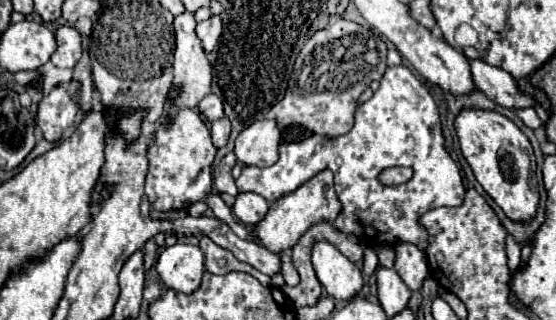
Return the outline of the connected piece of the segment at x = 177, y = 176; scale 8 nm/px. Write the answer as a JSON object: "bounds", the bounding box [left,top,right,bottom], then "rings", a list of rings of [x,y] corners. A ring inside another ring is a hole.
{"bounds":[145,108,259,242],"rings":[[[177,108],[173,112],[173,120],[163,120],[155,132],[155,138],[147,150],[147,160],[149,160],[149,170],[147,170],[147,182],[145,182],[145,194],[149,198],[151,210],[167,212],[167,210],[185,210],[193,202],[205,202],[213,214],[229,224],[229,228],[245,240],[259,242],[251,236],[251,232],[235,224],[231,208],[219,198],[219,194],[211,194],[211,162],[215,158],[215,146],[211,142],[209,128],[205,126],[199,110],[191,108]]]}

